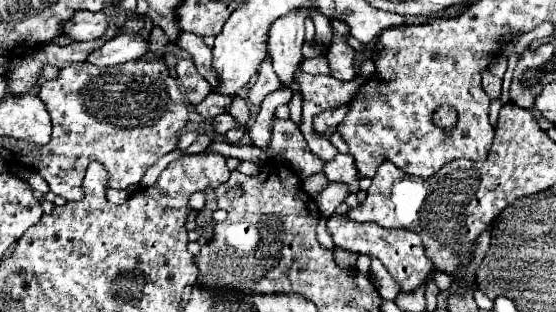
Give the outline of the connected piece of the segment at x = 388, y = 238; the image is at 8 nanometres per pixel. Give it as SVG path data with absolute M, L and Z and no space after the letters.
M333 214L327 222L329 232L335 230L335 244L341 248L347 248L351 252L357 254L369 254L375 256L383 262L383 266L387 268L387 272L393 276L393 280L399 284L401 292L409 294L413 290L417 290L421 284L427 282L427 278L433 272L433 264L431 258L427 258L425 254L425 246L419 238L419 234L415 234L413 230L399 230L399 228L383 228L375 222L349 222L345 216Z

